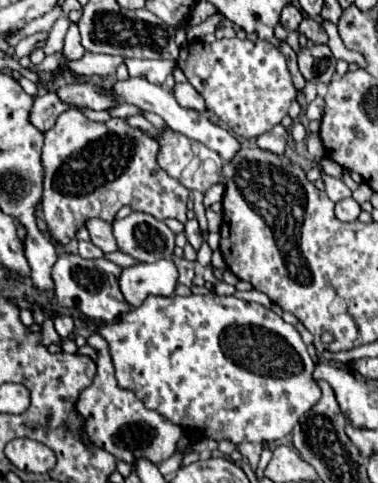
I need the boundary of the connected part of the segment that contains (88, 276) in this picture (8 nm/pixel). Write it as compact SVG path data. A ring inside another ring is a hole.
M61 250L59 258L53 266L53 272L51 272L53 282L55 282L53 290L55 290L57 304L67 310L77 310L93 322L115 324L115 322L119 322L119 318L123 314L127 314L131 310L131 306L121 296L121 290L117 284L119 274L121 274L121 268L105 258L87 260L87 258L81 258L79 254Z

